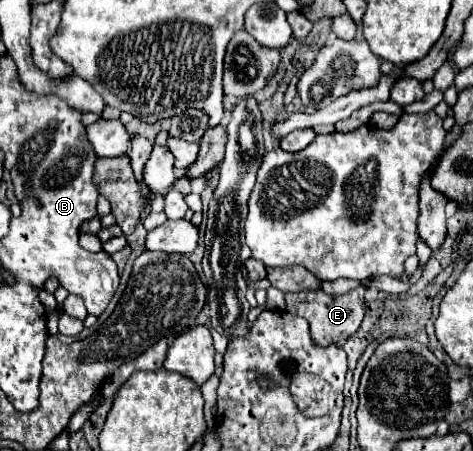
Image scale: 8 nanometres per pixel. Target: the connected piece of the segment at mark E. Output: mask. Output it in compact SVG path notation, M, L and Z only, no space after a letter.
M357 287L349 293L343 295L327 295L323 291L299 291L299 293L287 293L287 311L293 315L301 315L309 321L311 325L311 337L317 345L327 347L327 345L341 345L349 335L353 335L361 319L365 315L365 287Z

